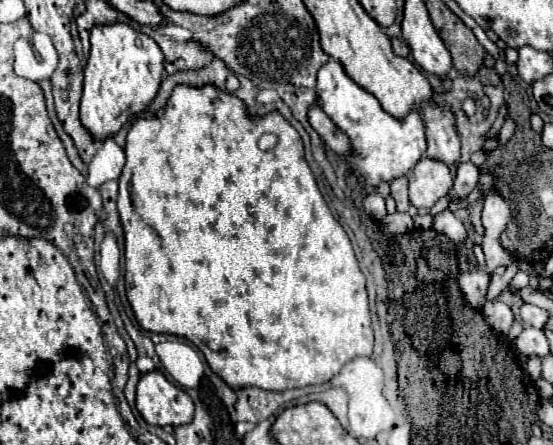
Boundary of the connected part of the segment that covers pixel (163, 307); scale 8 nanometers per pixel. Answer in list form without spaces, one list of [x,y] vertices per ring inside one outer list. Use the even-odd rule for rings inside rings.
[[[179,84],[171,92],[163,114],[155,118],[137,118],[125,142],[127,162],[119,176],[117,208],[125,228],[125,284],[127,298],[137,322],[149,332],[171,332],[193,342],[203,354],[211,370],[229,386],[257,386],[263,390],[289,390],[309,384],[329,382],[349,358],[371,356],[373,328],[367,304],[365,276],[359,270],[353,246],[341,224],[333,218],[325,198],[321,196],[315,176],[305,160],[305,148],[299,132],[275,110],[253,118],[247,106],[233,94],[211,84],[189,86]]]

